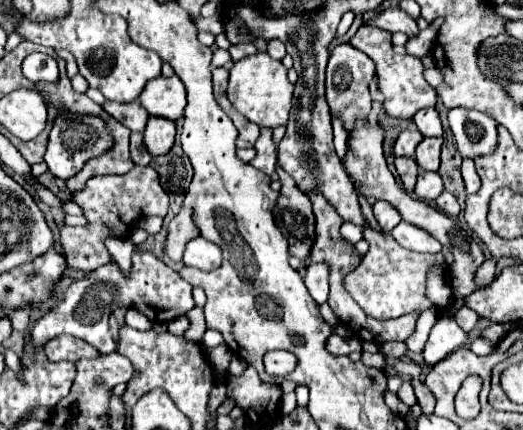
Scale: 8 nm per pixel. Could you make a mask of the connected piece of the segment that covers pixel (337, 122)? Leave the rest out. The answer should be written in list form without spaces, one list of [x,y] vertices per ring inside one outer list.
[[[333,115],[331,123],[333,123],[333,135],[335,135],[335,151],[343,159],[345,149],[347,149],[347,145],[345,145],[347,143],[347,129],[345,129],[345,125],[343,125],[339,115]]]

